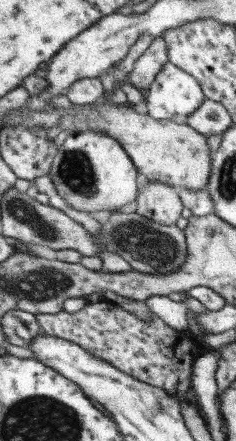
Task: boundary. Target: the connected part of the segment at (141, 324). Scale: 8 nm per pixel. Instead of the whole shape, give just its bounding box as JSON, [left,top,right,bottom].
[37,299,216,418]

